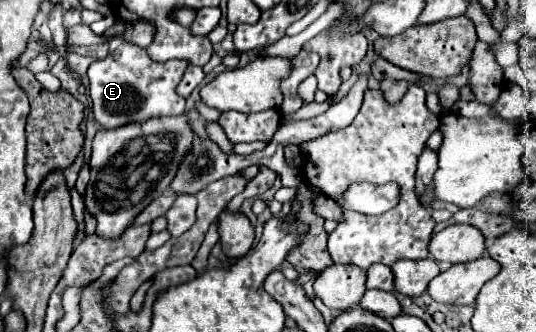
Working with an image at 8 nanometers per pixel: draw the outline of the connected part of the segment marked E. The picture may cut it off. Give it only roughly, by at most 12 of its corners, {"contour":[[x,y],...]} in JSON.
{"contour":[[123,42],[89,70],[93,118],[119,128],[183,114],[185,60]]}

